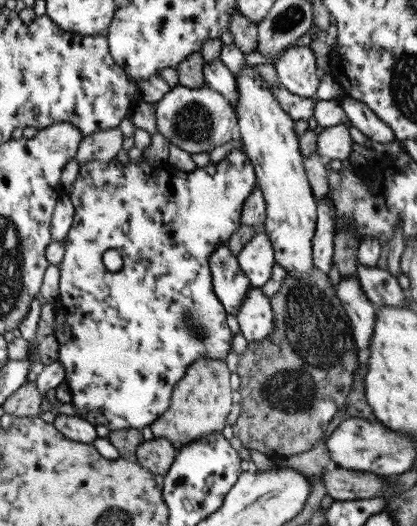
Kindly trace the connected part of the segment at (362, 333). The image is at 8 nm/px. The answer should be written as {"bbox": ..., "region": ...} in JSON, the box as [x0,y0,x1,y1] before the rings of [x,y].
{"bbox":[336,276,377,357],"region":[[[355,276],[341,277],[337,287],[336,294],[351,322],[355,353],[365,357],[375,328],[377,306],[367,298]]]}

